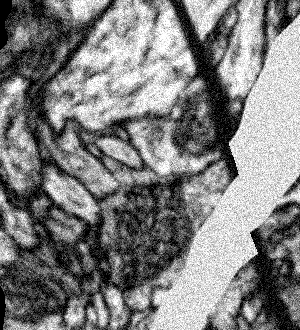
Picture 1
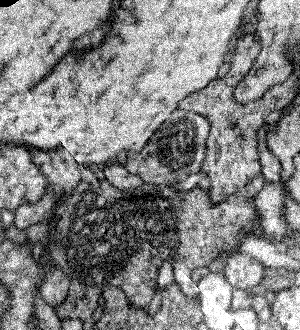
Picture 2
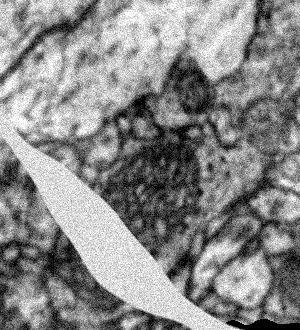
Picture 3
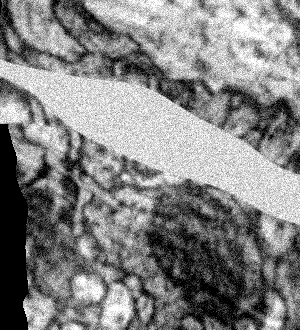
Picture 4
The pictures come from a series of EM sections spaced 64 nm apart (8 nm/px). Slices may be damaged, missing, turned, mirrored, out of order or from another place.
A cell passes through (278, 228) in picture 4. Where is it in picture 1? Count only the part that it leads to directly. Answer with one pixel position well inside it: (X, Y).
(71, 198)

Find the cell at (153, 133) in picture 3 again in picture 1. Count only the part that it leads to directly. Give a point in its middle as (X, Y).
(115, 149)

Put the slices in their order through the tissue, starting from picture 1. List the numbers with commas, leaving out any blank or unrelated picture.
1, 4, 2, 3

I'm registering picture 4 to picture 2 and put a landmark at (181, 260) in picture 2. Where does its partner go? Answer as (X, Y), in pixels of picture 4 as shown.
(150, 265)

